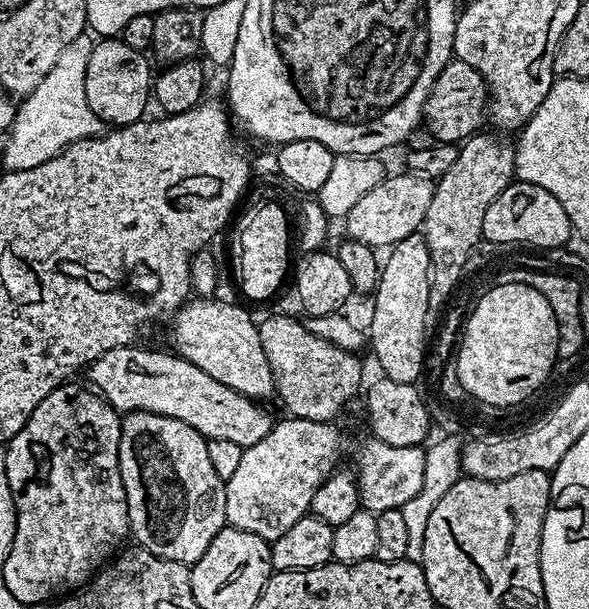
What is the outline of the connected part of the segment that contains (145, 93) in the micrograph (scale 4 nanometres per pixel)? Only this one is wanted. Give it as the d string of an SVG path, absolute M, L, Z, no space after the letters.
M100 39L95 42L90 51L90 63L86 63L86 97L90 103L90 107L94 111L94 115L98 115L98 119L101 123L108 127L119 127L122 125L132 125L134 122L141 120L145 116L144 113L148 109L148 101L150 105L150 98L154 93L154 72L148 66L148 61L141 50L135 49L134 47L126 47L126 43L122 39Z

